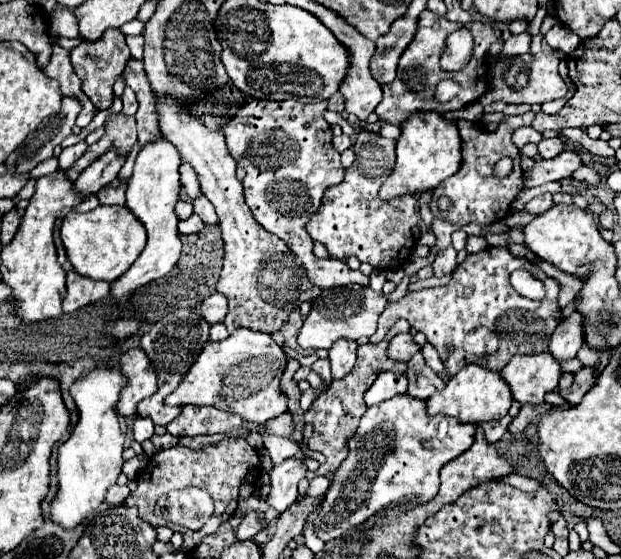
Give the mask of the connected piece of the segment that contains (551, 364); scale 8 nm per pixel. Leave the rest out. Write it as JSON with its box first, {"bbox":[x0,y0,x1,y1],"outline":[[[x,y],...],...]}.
{"bbox":[501,352,561,404],"outline":[[[549,352],[513,356],[509,366],[501,370],[501,376],[511,386],[513,398],[521,404],[541,404],[547,392],[557,390],[561,374],[561,364]]]}

